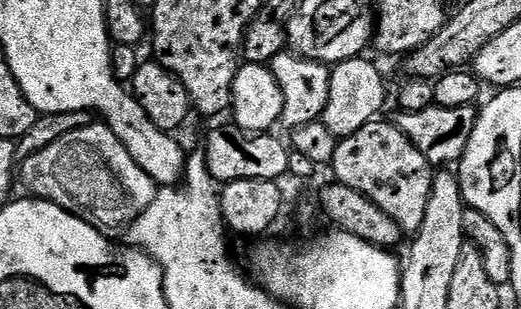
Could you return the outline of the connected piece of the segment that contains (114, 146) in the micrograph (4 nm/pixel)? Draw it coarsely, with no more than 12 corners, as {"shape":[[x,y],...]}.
{"shape":[[105,122],[20,164],[20,184],[103,234],[125,233],[154,180]]}

